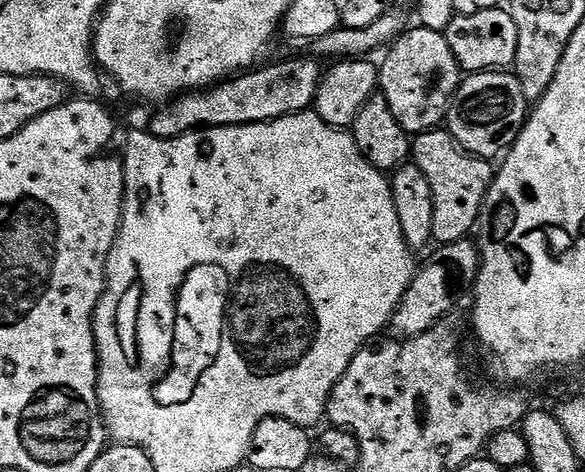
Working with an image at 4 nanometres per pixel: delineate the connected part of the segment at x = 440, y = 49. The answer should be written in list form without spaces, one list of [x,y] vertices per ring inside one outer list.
[[[409,28],[401,33],[383,54],[384,62],[381,60],[378,65],[379,92],[383,93],[386,103],[390,103],[394,119],[402,123],[409,135],[424,133],[427,129],[445,124],[448,106],[452,104],[452,96],[458,91],[462,80],[460,64],[458,59],[454,59],[454,51],[450,51],[450,43],[446,43],[443,32],[420,28]]]

